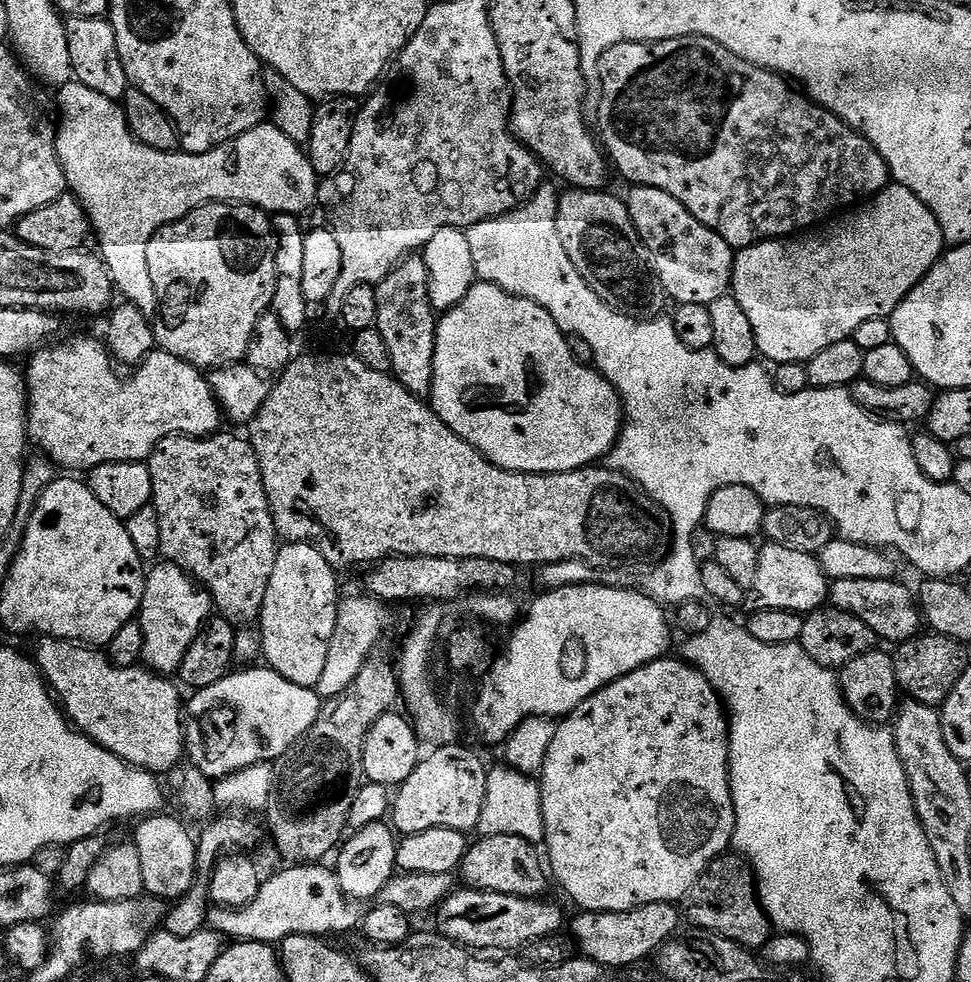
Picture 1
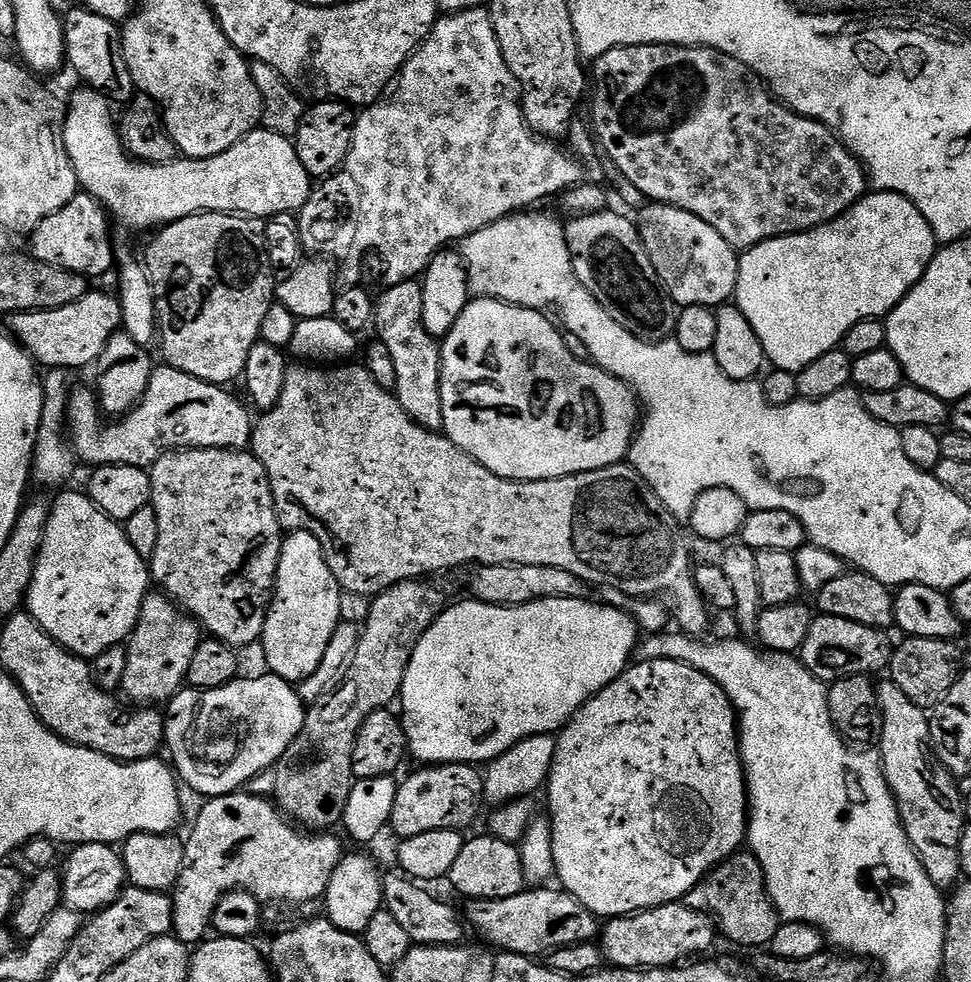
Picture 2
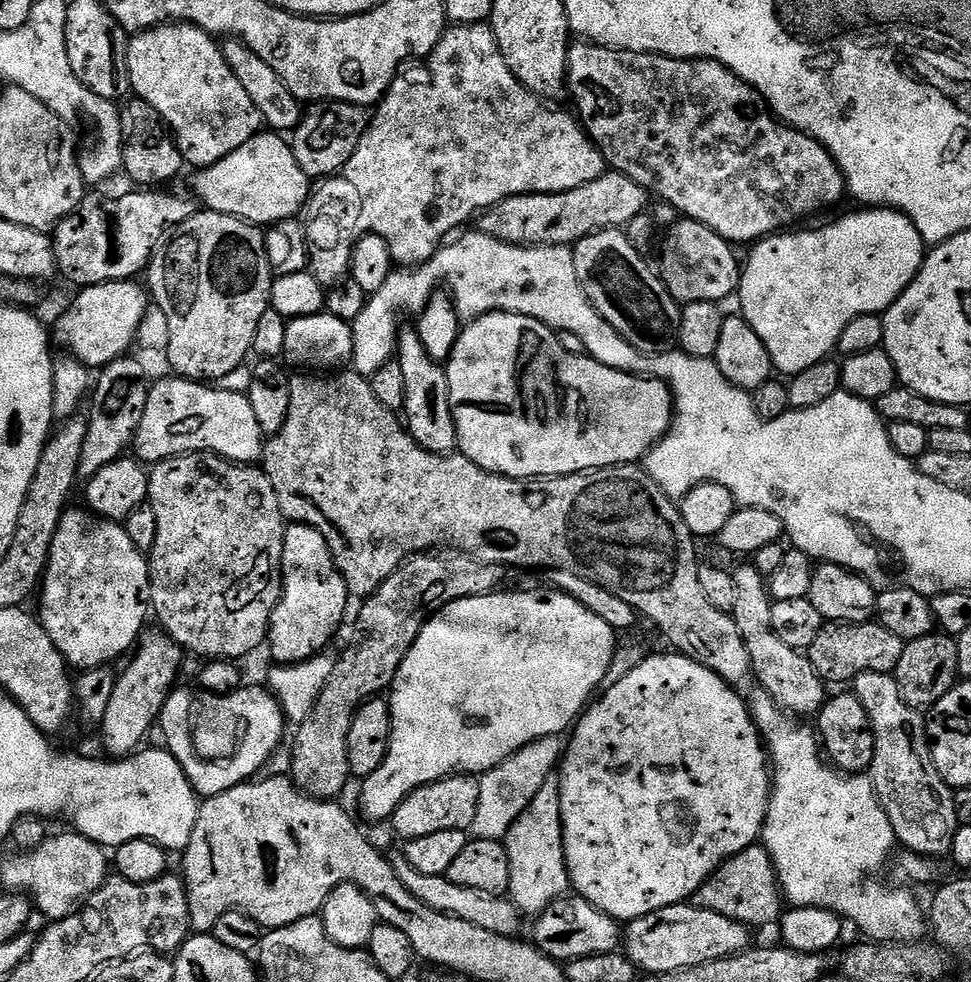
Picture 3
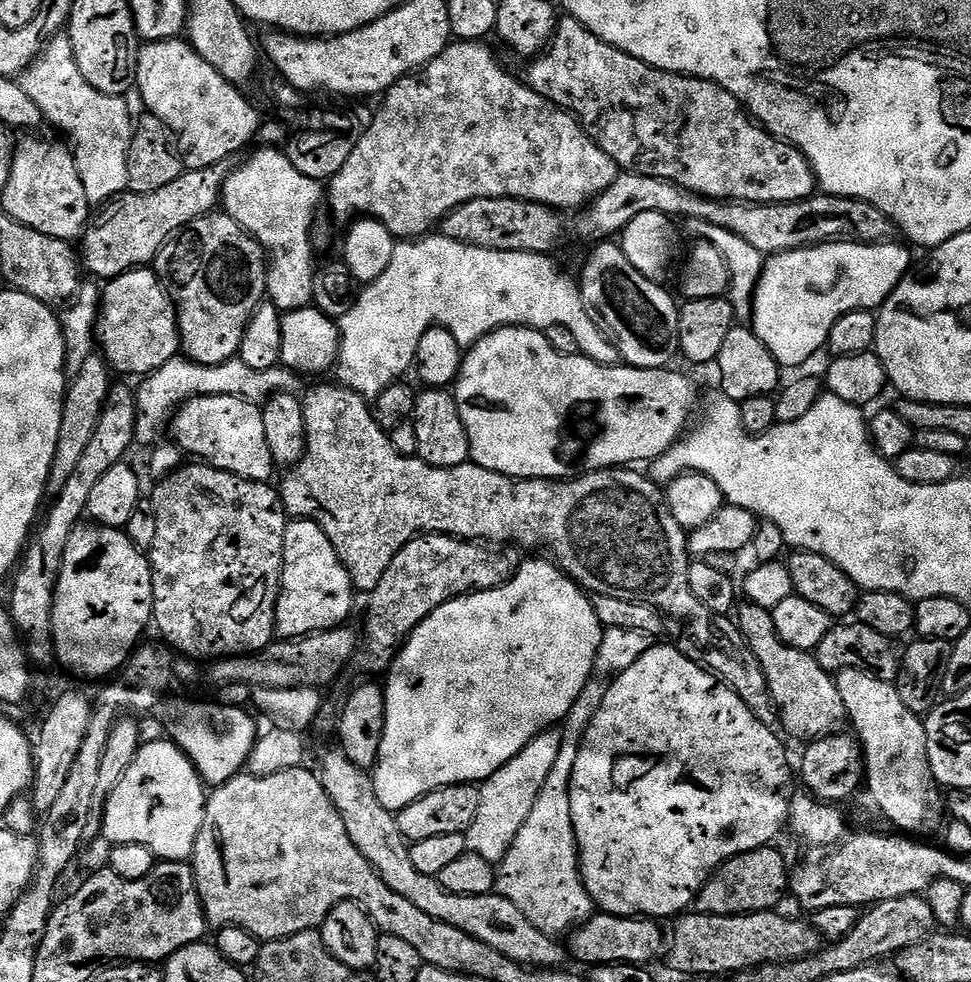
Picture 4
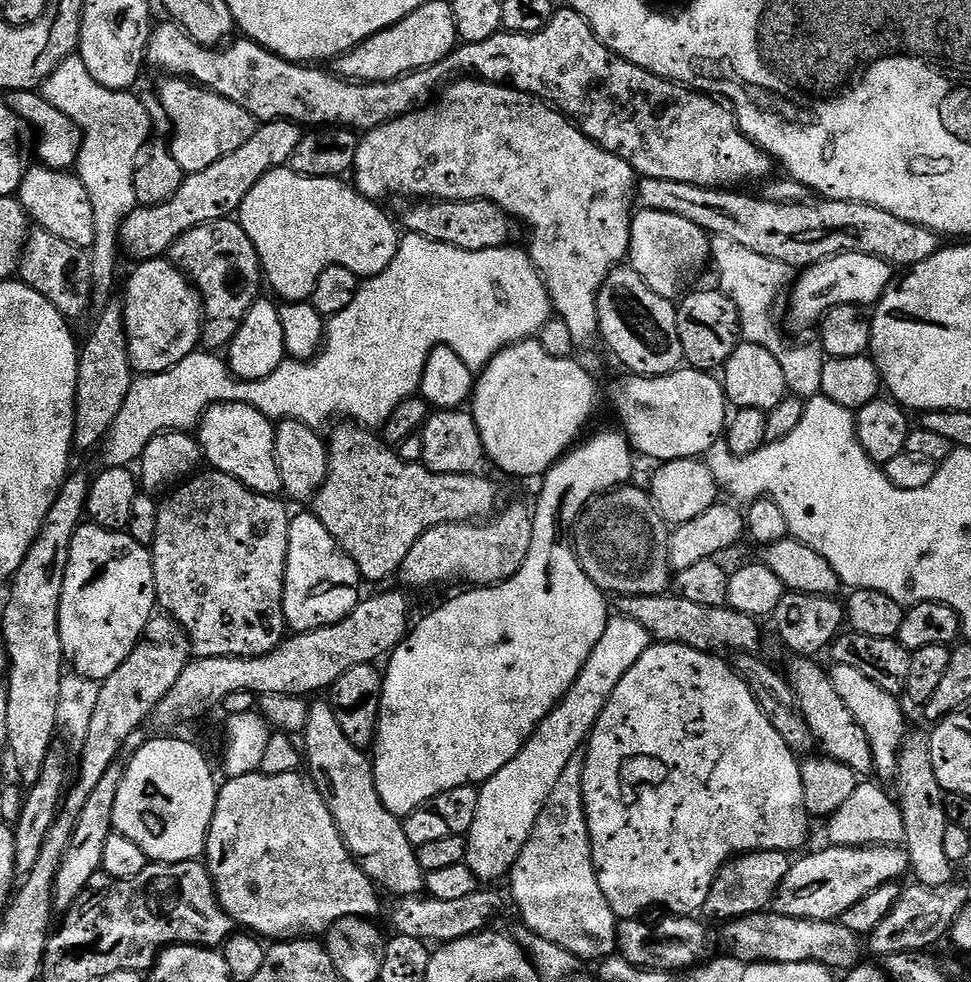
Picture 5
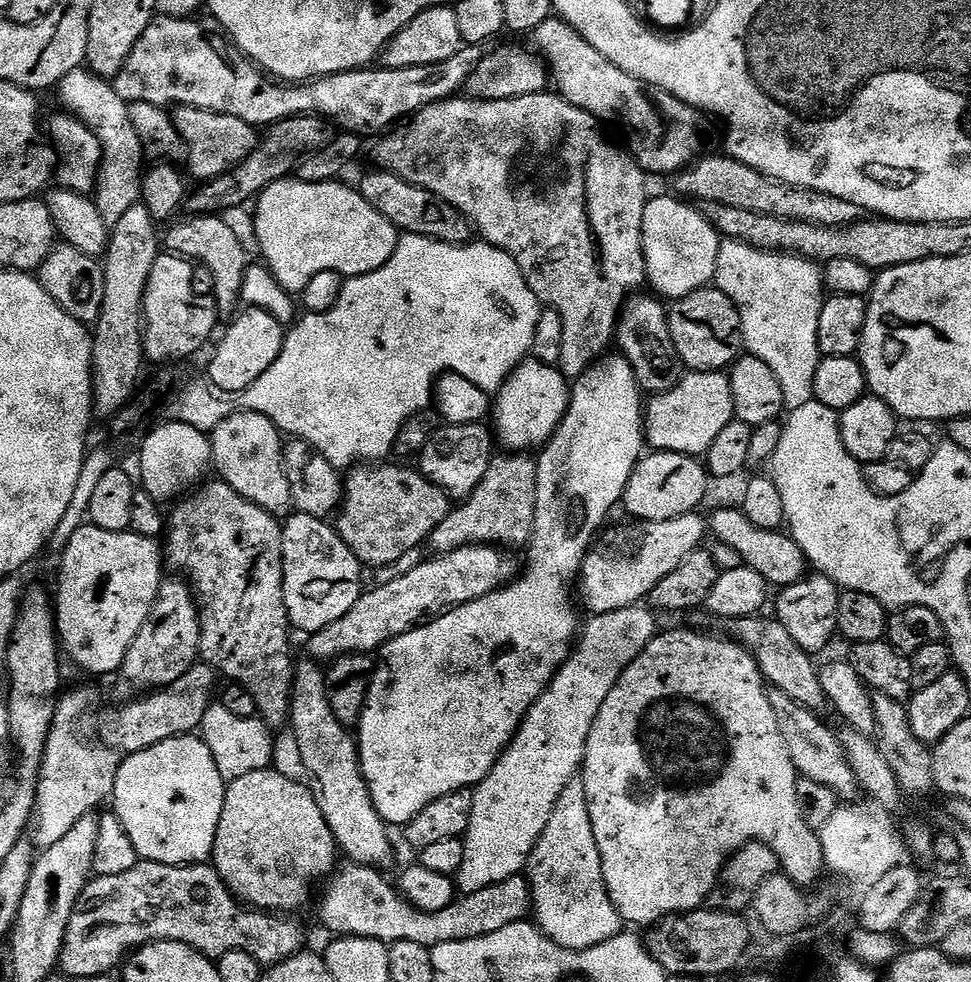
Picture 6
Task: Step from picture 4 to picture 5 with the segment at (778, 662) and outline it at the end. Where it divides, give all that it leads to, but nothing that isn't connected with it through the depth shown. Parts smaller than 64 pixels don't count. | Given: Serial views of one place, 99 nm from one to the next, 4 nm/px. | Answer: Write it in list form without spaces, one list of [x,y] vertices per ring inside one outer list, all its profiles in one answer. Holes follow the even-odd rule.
[[[792,658],[788,664],[786,679],[792,688],[798,710],[806,720],[806,726],[810,726],[823,755],[842,762],[842,766],[850,766],[850,770],[854,770],[857,777],[867,777],[869,775],[867,772],[873,771],[874,761],[870,742],[866,738],[866,730],[858,726],[858,718],[850,714],[850,709],[846,707],[846,702],[842,702],[838,690],[834,690],[834,682],[826,668],[815,664],[816,662],[812,658]]]

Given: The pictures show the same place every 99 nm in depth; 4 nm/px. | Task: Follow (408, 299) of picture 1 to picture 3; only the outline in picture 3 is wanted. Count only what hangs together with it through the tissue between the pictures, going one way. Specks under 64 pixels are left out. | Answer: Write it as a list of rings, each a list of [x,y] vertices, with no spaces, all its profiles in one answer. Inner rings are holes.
[[[412,326],[401,327],[397,331],[394,358],[398,366],[402,366],[402,374],[406,377],[406,402],[402,409],[406,431],[427,452],[443,456],[455,453],[458,448],[458,434],[454,426],[454,414],[450,410],[450,386],[445,365],[430,358],[426,346],[422,346],[422,338],[418,338],[416,329]]]

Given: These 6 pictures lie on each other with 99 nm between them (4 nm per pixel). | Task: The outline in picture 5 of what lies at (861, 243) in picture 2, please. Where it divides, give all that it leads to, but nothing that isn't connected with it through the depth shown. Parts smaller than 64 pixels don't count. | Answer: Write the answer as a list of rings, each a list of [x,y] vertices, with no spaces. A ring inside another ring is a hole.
[[[838,254],[805,268],[795,277],[790,288],[792,301],[788,304],[788,316],[796,328],[819,325],[824,315],[839,304],[875,305],[881,294],[894,279],[891,264],[882,262],[870,254]]]

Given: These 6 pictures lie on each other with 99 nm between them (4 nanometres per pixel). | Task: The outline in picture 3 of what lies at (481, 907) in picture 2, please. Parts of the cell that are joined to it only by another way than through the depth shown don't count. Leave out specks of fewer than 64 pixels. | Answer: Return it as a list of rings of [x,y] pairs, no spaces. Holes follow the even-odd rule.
[[[575,894],[554,901],[552,907],[539,913],[535,920],[531,939],[552,960],[567,962],[594,954],[610,954],[622,944],[622,928],[618,921]]]

